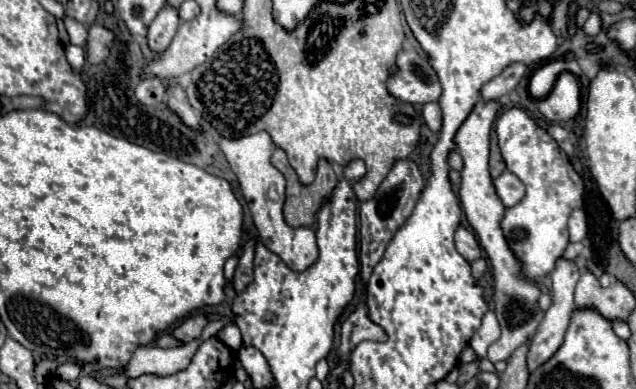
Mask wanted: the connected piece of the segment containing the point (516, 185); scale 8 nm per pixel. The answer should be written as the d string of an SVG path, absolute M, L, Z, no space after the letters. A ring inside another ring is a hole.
M502 172L496 180L494 180L494 186L496 186L496 192L502 200L504 206L514 206L522 200L524 196L524 184L518 176L514 176L512 172Z

